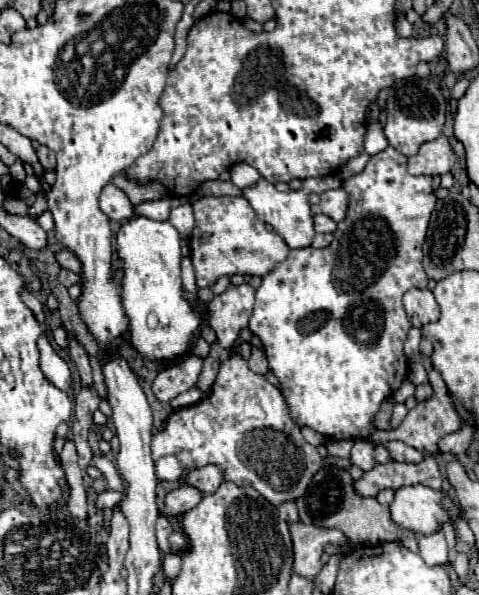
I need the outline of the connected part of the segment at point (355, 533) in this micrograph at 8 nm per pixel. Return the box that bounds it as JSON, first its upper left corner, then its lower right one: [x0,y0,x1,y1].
[296,465,418,551]

